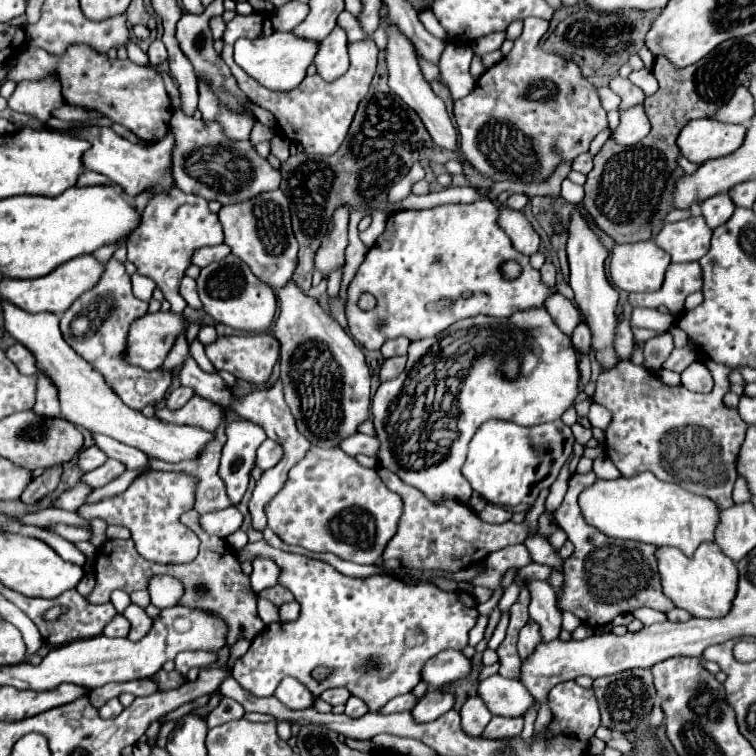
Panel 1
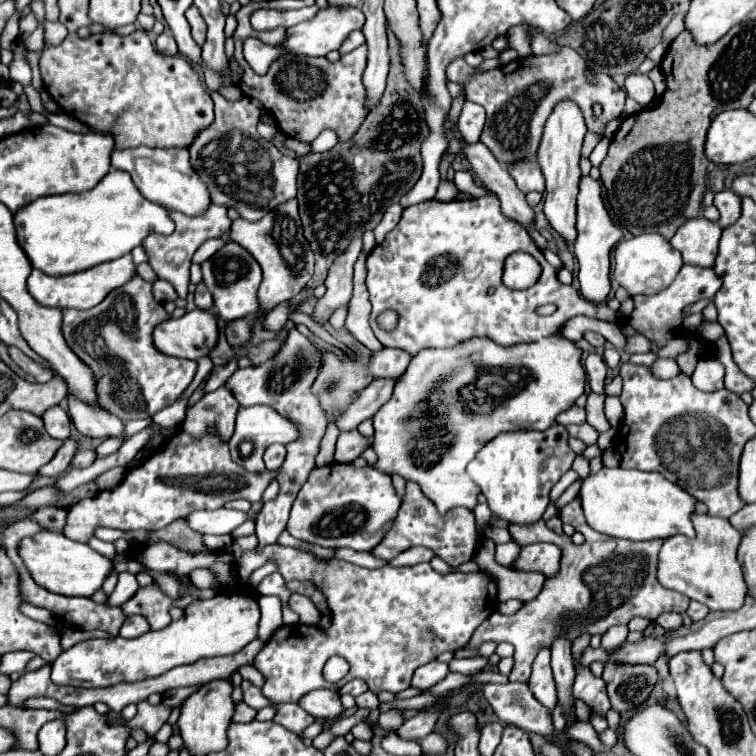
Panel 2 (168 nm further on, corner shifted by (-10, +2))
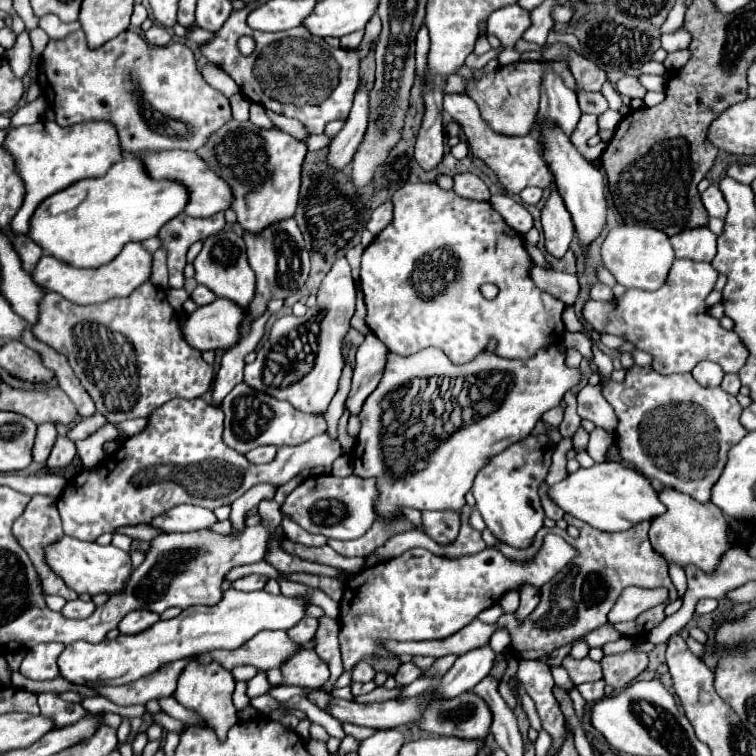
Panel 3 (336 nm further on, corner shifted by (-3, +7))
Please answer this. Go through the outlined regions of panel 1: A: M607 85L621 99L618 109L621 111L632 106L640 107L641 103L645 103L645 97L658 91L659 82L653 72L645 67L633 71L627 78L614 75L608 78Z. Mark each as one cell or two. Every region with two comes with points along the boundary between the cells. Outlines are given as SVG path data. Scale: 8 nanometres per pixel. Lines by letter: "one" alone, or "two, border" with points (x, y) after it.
A: two, border (629, 77), (638, 86), (645, 96)

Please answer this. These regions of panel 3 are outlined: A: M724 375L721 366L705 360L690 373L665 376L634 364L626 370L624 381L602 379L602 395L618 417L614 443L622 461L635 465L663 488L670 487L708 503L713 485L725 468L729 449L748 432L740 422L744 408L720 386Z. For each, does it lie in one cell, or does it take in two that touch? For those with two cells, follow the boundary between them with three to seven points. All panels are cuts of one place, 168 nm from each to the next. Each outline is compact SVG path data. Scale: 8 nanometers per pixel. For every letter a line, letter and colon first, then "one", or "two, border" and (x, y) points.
A: two, border (690, 372), (703, 386), (719, 386)

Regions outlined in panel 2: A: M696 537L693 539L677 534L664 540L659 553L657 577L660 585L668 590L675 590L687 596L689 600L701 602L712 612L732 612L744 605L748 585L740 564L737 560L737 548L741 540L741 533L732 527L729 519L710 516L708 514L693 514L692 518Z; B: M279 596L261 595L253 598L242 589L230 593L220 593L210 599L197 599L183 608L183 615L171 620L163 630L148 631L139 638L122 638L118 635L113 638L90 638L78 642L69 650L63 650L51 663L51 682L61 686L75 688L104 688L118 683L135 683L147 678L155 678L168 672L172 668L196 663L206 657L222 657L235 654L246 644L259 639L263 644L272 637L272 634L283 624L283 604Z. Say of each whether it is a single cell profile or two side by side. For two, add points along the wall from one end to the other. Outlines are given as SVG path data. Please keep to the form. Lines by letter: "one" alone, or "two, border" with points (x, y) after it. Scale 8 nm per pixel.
A: one
B: two, border (256, 598), (260, 611), (260, 617), (257, 621), (257, 638)

